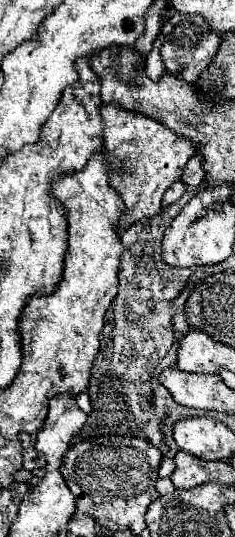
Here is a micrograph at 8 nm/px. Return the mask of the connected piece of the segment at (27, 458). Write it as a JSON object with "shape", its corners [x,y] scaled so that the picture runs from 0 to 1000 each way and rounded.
{"shape":[[[94,803],[77,814],[85,814],[94,832],[102,832],[102,862],[94,862],[94,870],[119,873],[119,877],[187,870],[187,858],[170,858],[179,847],[170,847],[170,844],[145,836],[145,829],[136,829],[136,814],[128,814],[119,806],[102,806],[102,803]]]}

